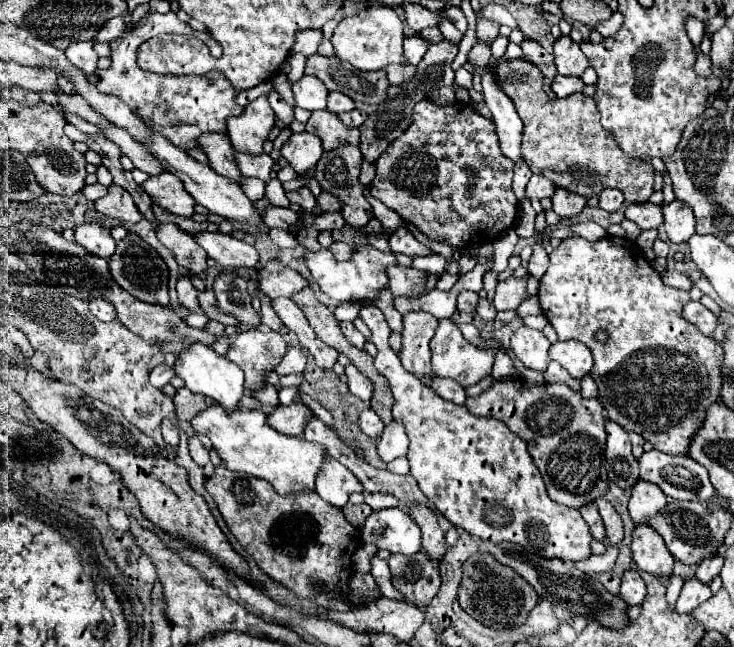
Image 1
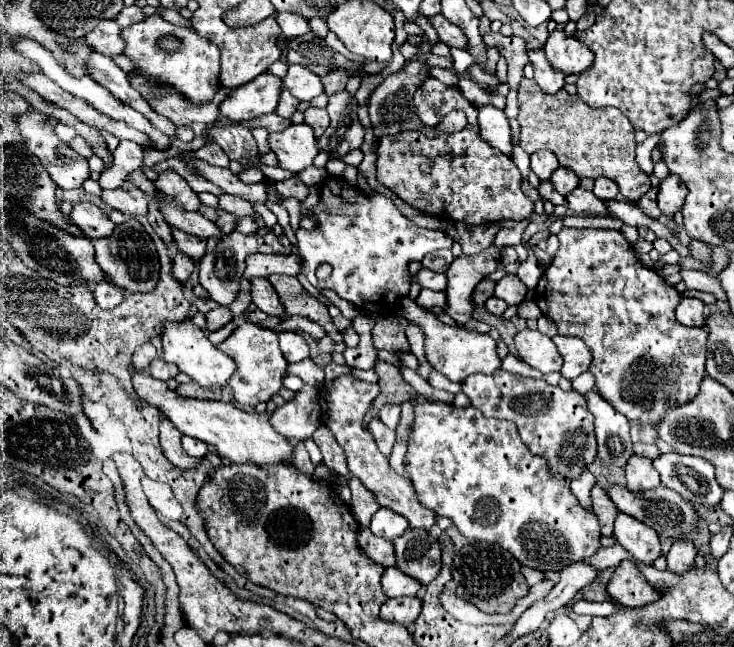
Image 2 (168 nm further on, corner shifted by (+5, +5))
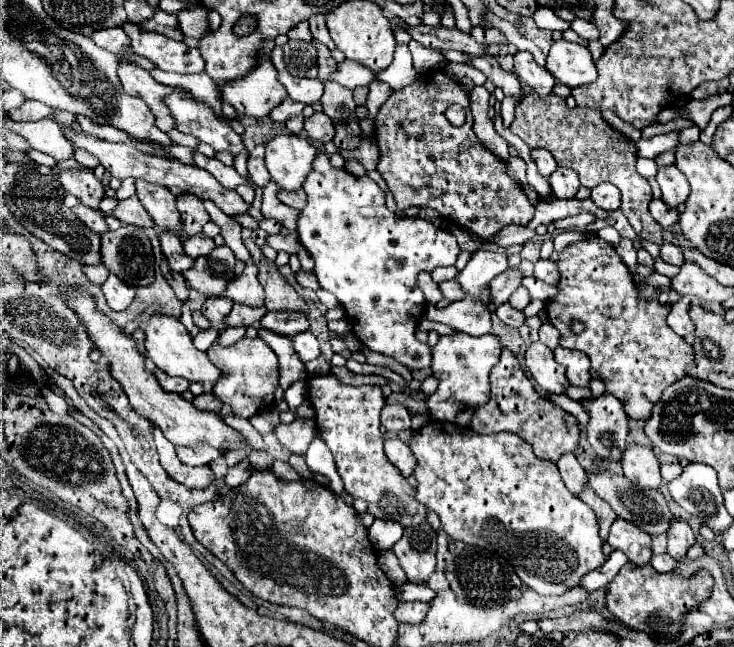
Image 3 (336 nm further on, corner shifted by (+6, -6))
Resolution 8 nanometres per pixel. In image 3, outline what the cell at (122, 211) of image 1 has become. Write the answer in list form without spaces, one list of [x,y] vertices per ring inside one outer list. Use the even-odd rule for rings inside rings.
[[[137,195],[125,199],[125,201],[119,201],[117,207],[113,209],[113,217],[119,219],[121,223],[129,223],[129,225],[139,225],[143,229],[147,227],[153,227],[151,223],[151,217],[147,215],[145,207],[139,203]]]

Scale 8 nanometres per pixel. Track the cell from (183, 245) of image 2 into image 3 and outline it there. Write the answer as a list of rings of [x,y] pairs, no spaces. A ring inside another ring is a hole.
[[[199,233],[199,235],[189,237],[189,239],[183,243],[183,249],[185,249],[185,253],[187,253],[191,259],[197,259],[197,257],[201,257],[201,255],[209,255],[209,253],[215,249],[215,243],[213,243],[213,239],[209,239],[209,237],[205,237],[203,233]]]

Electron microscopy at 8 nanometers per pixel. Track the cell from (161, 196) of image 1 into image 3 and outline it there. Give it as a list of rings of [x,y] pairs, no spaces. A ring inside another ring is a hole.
[[[189,193],[177,195],[177,209],[181,213],[187,237],[201,233],[203,225],[209,221],[209,215],[203,207],[203,201],[195,199],[195,195],[189,195]]]

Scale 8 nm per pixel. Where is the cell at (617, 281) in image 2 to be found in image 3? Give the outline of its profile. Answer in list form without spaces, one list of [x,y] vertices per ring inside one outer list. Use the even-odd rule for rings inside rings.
[[[591,235],[583,241],[567,245],[559,253],[557,265],[561,273],[561,281],[557,285],[559,293],[547,303],[547,319],[561,333],[559,345],[587,353],[591,359],[591,377],[601,379],[605,383],[605,391],[621,401],[629,419],[647,421],[663,391],[675,381],[683,379],[687,375],[687,367],[695,363],[693,347],[683,337],[675,335],[675,331],[671,331],[671,327],[667,325],[671,305],[663,305],[657,299],[643,299],[633,275],[625,267],[623,259],[617,255],[615,247],[601,237]],[[573,321],[581,321],[585,325],[585,329],[579,335],[571,329]]]

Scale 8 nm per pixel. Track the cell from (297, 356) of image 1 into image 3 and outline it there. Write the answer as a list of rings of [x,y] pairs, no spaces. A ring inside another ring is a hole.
[[[309,331],[297,333],[291,337],[291,343],[293,343],[293,349],[303,363],[309,363],[309,361],[319,357],[319,343],[313,337],[313,333],[309,333]]]

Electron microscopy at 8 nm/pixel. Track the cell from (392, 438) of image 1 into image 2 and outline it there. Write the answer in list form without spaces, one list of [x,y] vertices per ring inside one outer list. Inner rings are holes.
[[[388,404],[388,406],[384,406],[384,408],[380,410],[380,420],[382,420],[388,428],[396,430],[398,420],[400,420],[400,406],[398,406],[398,404]]]

